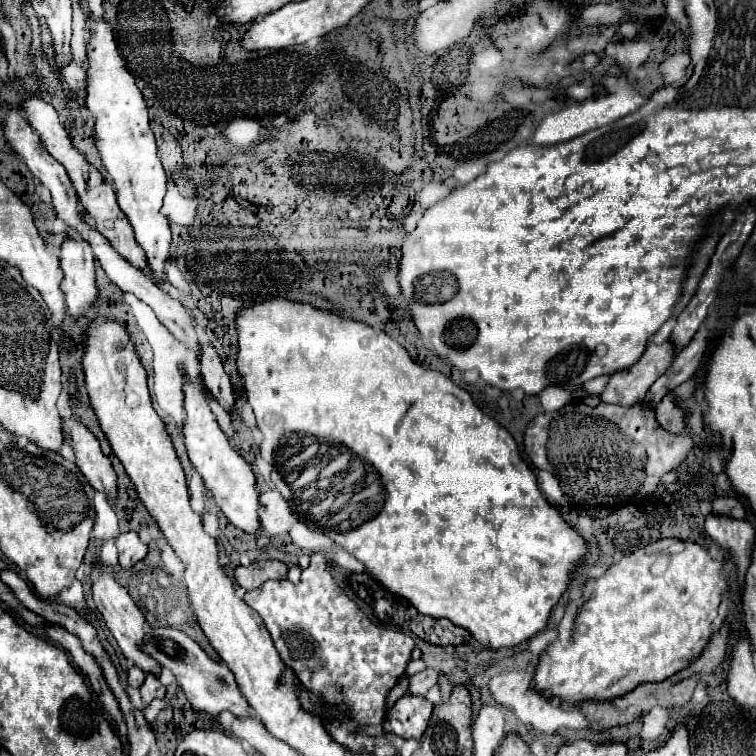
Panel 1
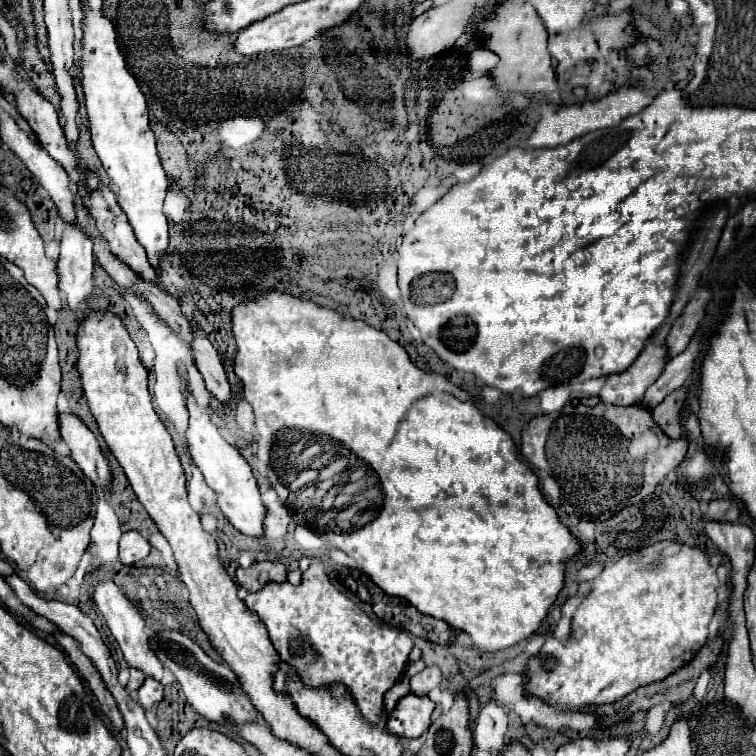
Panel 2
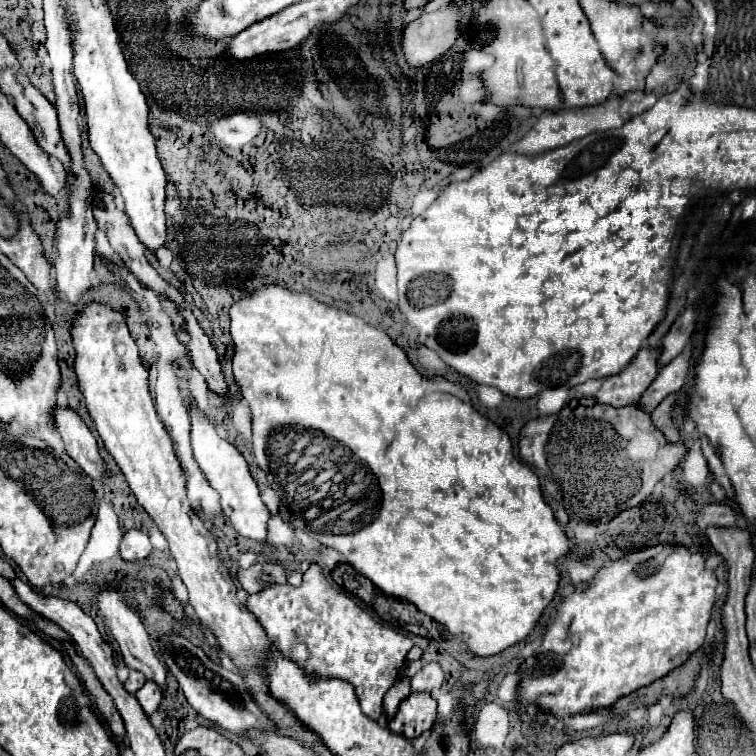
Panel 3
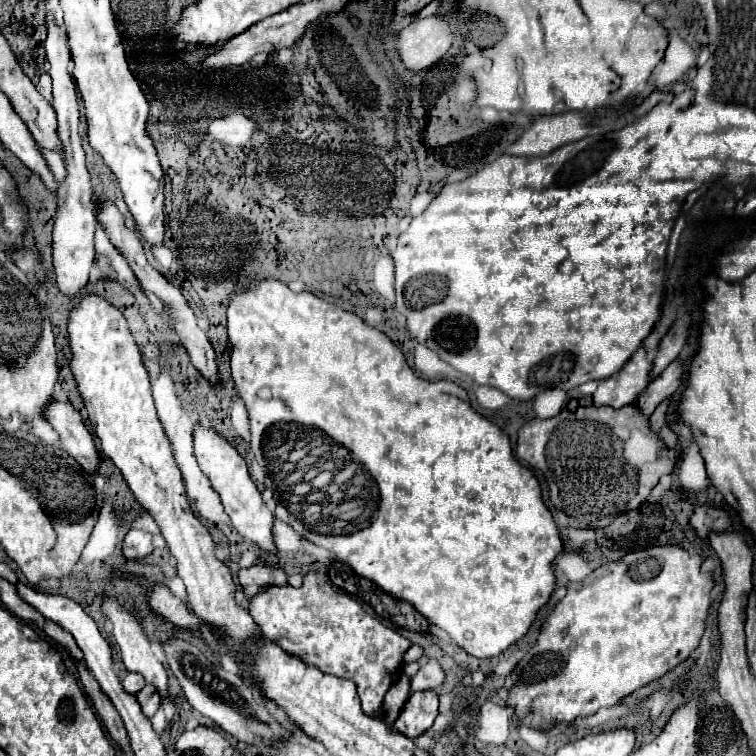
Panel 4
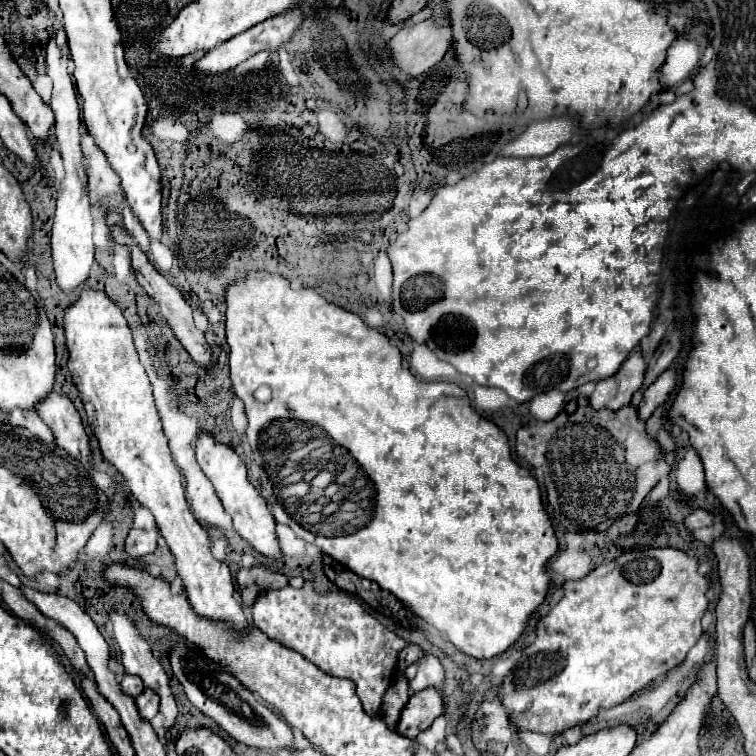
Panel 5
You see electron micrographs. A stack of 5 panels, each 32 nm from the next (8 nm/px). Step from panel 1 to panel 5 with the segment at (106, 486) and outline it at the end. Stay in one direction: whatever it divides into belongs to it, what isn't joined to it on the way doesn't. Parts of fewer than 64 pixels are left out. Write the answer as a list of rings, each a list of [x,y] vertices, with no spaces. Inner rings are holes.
[[[50,392],[36,410],[38,410],[38,416],[56,434],[58,446],[64,448],[72,458],[80,460],[84,468],[92,468],[94,458],[92,458],[90,438],[82,426],[80,414],[74,408],[74,404],[66,396]]]

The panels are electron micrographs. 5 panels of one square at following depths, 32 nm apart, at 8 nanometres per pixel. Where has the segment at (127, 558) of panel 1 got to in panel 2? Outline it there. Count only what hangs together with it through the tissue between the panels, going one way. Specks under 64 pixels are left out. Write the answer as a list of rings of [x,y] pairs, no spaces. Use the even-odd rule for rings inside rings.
[[[136,530],[122,534],[118,546],[120,546],[120,562],[124,566],[132,566],[138,560],[144,560],[150,552],[150,542],[144,540]]]

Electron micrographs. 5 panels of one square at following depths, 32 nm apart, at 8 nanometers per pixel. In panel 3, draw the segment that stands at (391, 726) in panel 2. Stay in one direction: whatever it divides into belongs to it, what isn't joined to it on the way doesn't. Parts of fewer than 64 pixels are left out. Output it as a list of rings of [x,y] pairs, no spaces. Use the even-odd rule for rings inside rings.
[[[428,692],[410,694],[400,702],[396,716],[388,722],[388,728],[412,740],[432,728],[434,714],[436,714],[436,700]]]

